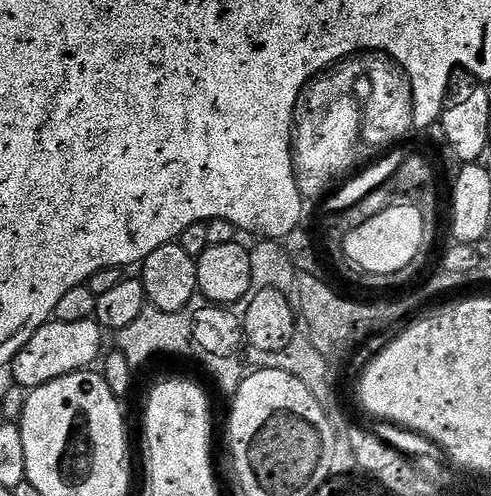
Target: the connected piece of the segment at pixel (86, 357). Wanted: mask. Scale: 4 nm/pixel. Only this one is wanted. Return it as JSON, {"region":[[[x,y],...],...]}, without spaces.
{"region":[[[53,319],[43,324],[34,334],[34,338],[30,338],[30,342],[26,342],[22,350],[18,350],[10,365],[11,383],[31,390],[38,386],[46,386],[46,382],[54,382],[54,378],[91,369],[95,365],[92,363],[101,359],[100,343],[104,337],[105,333],[94,319],[82,322],[58,322]]]}

